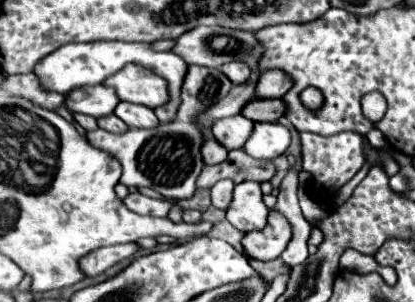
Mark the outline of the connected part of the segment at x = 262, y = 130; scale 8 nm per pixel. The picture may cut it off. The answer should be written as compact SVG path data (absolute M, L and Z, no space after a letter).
M255 123L243 149L255 159L275 159L287 151L289 143L291 133L281 123Z

